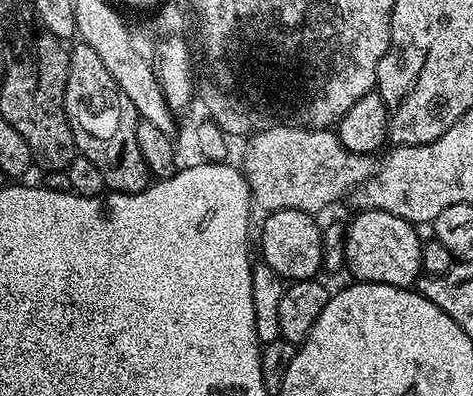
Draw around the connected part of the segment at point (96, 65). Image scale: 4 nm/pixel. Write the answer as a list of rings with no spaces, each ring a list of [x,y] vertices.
[[[77,40],[68,47],[69,67],[67,68],[67,84],[65,85],[65,115],[71,128],[71,136],[77,145],[80,157],[91,160],[99,172],[103,172],[103,180],[110,191],[118,194],[138,194],[151,184],[151,175],[143,160],[143,152],[139,152],[139,140],[135,140],[135,128],[139,115],[135,104],[131,104],[131,96],[123,92],[119,84],[115,84],[115,76],[107,72],[103,60],[99,60],[99,52],[86,42]]]

